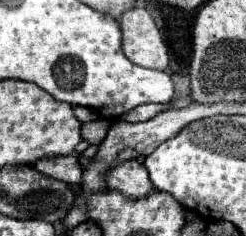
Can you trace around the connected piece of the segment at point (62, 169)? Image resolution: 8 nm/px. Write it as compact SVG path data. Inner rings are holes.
M61 155L61 157L43 157L35 163L35 169L39 169L39 173L45 173L47 177L65 181L65 183L81 183L81 173L83 167L79 165L79 157L77 155Z

